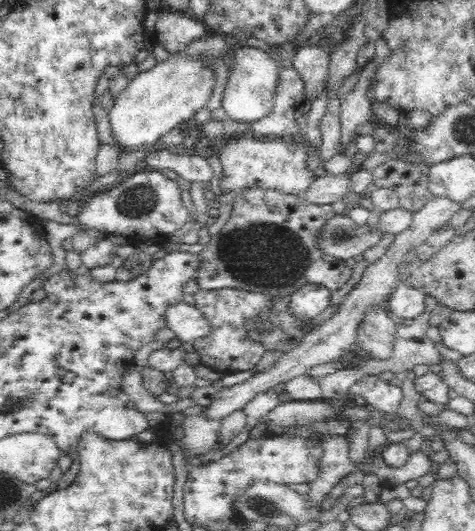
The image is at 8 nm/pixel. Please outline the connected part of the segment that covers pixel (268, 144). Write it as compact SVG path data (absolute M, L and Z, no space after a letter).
M254 136L231 137L217 154L224 169L224 178L219 181L222 191L235 188L258 187L274 189L287 195L299 195L311 185L314 171L308 167L310 151L306 146L288 144L280 138L263 139Z

